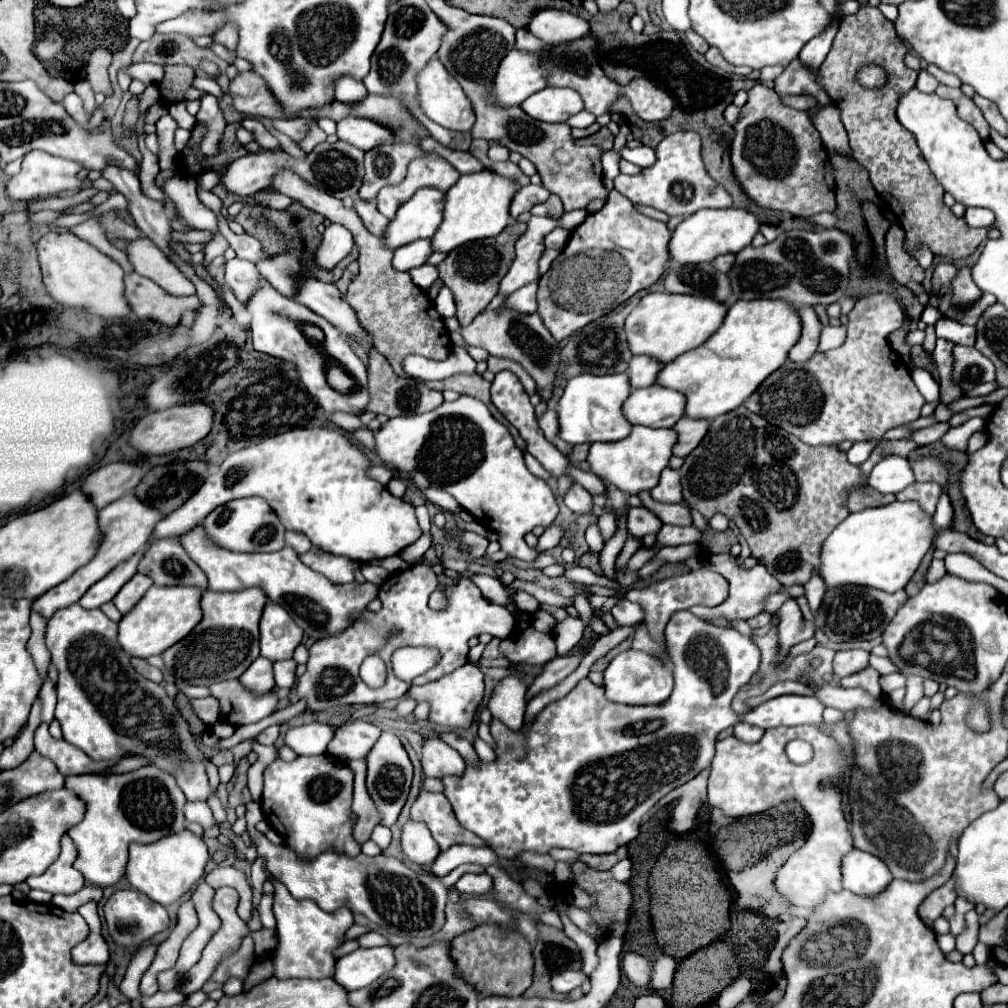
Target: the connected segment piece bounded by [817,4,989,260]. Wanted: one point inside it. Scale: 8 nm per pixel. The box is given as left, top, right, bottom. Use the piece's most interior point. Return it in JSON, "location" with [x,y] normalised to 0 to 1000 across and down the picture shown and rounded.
{"location":[892,172]}

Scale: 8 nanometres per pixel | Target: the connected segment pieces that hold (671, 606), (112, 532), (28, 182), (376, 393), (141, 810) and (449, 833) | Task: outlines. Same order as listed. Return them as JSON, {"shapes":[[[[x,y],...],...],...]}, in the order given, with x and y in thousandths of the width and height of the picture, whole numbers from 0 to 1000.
{"shapes":[[[[691,565],[691,567],[682,567],[682,569],[672,569],[672,571],[666,571],[666,573],[660,573],[660,575],[654,575],[654,577],[646,577],[642,583],[628,583],[622,587],[622,595],[634,599],[640,607],[640,613],[638,613],[638,619],[642,621],[646,633],[654,639],[658,639],[662,643],[662,637],[660,637],[660,619],[664,617],[666,609],[676,605],[676,603],[686,603],[686,601],[713,601],[715,597],[719,597],[723,591],[723,577],[711,569],[711,567],[705,567],[705,565]]],[[[126,490],[114,498],[110,498],[108,502],[100,504],[98,506],[98,526],[100,526],[100,540],[96,544],[96,550],[92,552],[92,556],[84,562],[80,562],[72,571],[68,571],[64,577],[61,577],[59,581],[51,583],[49,587],[45,587],[43,591],[39,591],[31,605],[41,609],[45,615],[51,613],[51,609],[57,605],[57,603],[64,603],[64,601],[70,601],[74,597],[78,597],[78,593],[94,579],[98,577],[102,571],[106,571],[118,558],[130,554],[134,548],[138,548],[146,538],[148,538],[148,532],[154,524],[154,520],[162,514],[162,510],[154,508],[152,504],[146,504],[142,498],[138,498],[132,490]]],[[[33,149],[21,161],[21,171],[7,181],[7,192],[11,198],[39,198],[55,194],[63,188],[72,188],[80,185],[76,171],[78,163],[51,155],[47,151]]],[[[368,345],[364,349],[366,353],[366,363],[364,363],[364,371],[366,371],[366,401],[360,409],[370,409],[370,411],[380,411],[384,415],[392,415],[392,413],[408,413],[408,411],[422,411],[428,409],[430,405],[434,405],[439,399],[438,389],[434,387],[426,387],[418,377],[412,375],[398,375],[390,369],[388,361],[382,357],[382,353],[378,349],[374,349],[372,345]]],[[[142,760],[124,768],[86,768],[66,770],[64,782],[84,796],[84,812],[68,821],[78,849],[74,861],[94,879],[112,879],[124,867],[126,841],[130,835],[148,837],[172,823],[184,821],[182,798],[184,790],[168,766],[156,760]]],[[[418,784],[414,794],[408,800],[408,812],[420,813],[424,817],[424,821],[428,823],[428,827],[434,833],[438,843],[441,843],[453,835],[461,835],[465,839],[481,839],[479,831],[461,823],[453,815],[449,802],[447,802],[445,794],[441,792],[441,788]]]]}

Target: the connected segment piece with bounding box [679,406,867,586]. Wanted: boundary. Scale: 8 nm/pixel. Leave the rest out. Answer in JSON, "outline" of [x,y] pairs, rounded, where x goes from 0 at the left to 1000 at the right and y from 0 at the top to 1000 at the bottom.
{"outline":[[[733,403],[705,419],[703,429],[693,442],[680,452],[674,470],[680,498],[688,506],[695,508],[699,516],[705,516],[711,508],[727,516],[741,536],[745,552],[753,556],[753,560],[757,560],[777,581],[799,579],[805,573],[809,560],[813,560],[813,540],[842,512],[842,488],[854,484],[860,476],[852,462],[844,460],[840,450],[830,442],[801,442],[791,433],[765,423],[759,415],[747,411],[739,403]]]}

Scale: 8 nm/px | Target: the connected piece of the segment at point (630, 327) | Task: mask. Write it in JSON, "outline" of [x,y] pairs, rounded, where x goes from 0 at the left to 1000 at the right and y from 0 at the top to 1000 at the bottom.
{"outline":[[[646,290],[636,296],[632,306],[620,317],[620,331],[622,341],[628,353],[640,351],[656,361],[668,359],[682,347],[695,343],[717,319],[721,310],[719,302],[709,302],[707,296],[693,296],[693,294],[674,294],[662,290]]]}

